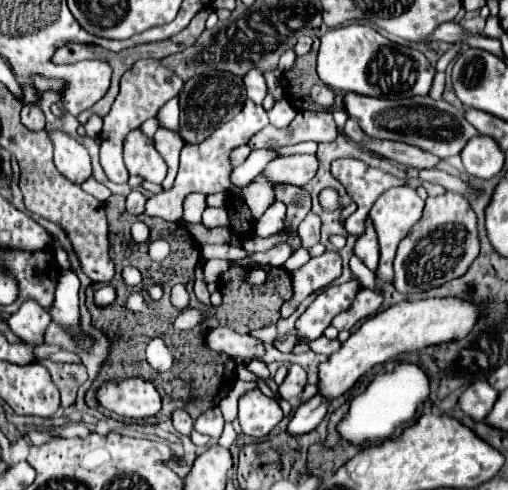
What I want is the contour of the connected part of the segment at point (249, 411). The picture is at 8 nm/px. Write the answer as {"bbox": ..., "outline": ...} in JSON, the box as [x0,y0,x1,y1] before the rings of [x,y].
{"bbox":[239,389,283,439],"outline":[[[259,389],[245,393],[239,399],[239,423],[245,435],[265,439],[269,431],[283,419],[283,411],[277,401],[265,397]]]}

